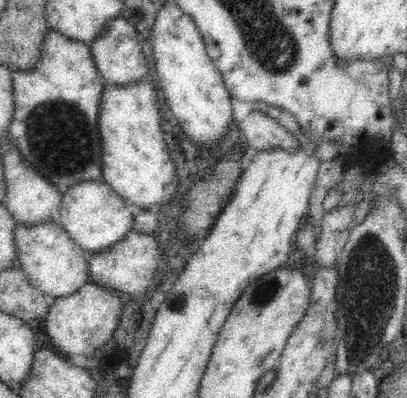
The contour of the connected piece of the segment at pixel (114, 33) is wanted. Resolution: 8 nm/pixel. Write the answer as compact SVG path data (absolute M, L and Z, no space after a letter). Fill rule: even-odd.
M122 16L108 22L99 37L95 38L95 41L92 41L89 47L98 74L104 84L128 86L128 84L136 84L136 82L142 82L146 78L150 78L148 73L150 68L137 38L135 26Z

